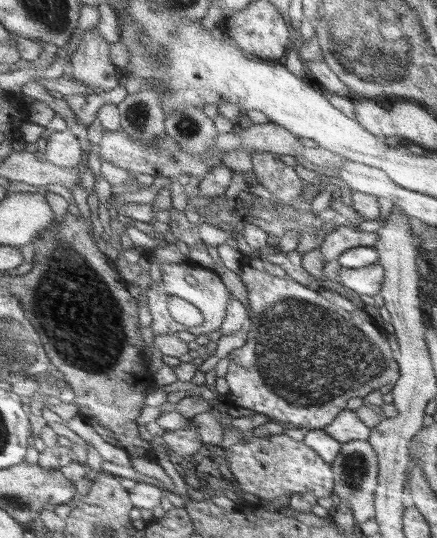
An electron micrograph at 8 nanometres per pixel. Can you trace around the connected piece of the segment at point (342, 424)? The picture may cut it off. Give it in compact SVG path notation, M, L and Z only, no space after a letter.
M345 410L334 419L330 426L324 429L331 437L342 444L356 441L368 441L373 435L373 429L366 426L356 411Z

